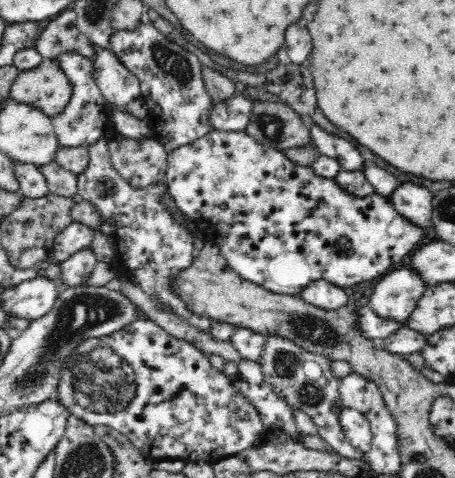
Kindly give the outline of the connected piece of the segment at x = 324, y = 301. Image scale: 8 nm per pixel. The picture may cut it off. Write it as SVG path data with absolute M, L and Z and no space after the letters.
M324 279L310 282L298 296L305 302L324 310L336 310L348 302L343 288Z

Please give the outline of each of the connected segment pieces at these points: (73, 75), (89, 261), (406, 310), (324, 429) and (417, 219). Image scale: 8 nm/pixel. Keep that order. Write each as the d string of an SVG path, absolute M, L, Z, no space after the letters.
M64 54L60 56L59 65L63 68L66 77L70 79L73 89L68 106L60 114L51 117L59 147L88 148L90 144L94 144L97 139L110 131L108 105L104 104L102 94L93 80L93 64L90 58L80 54Z
M91 246L78 250L70 258L59 263L61 268L61 277L57 281L61 292L67 287L77 287L92 274L96 266L97 258L93 254Z
M409 265L403 266L377 280L369 306L382 318L405 322L416 310L417 302L426 294L427 287L417 270Z
M266 334L264 348L258 363L264 382L272 385L277 392L294 410L300 410L310 416L319 428L319 436L330 445L334 452L346 458L365 460L365 455L358 453L348 442L343 433L339 418L330 411L330 406L340 399L338 379L330 374L328 357L304 351L295 342L283 336Z
M398 182L388 199L402 216L427 229L431 226L432 218L433 198L430 192L428 188L410 184L410 182L404 182L404 184Z

